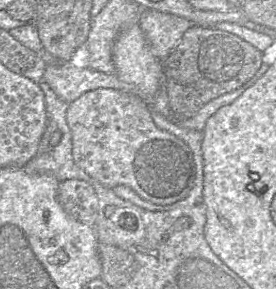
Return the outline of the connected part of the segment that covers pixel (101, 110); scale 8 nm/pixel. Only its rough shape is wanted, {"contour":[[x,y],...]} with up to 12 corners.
{"contour":[[96,89],[68,104],[74,162],[102,185],[169,205],[189,146],[148,103]]}

